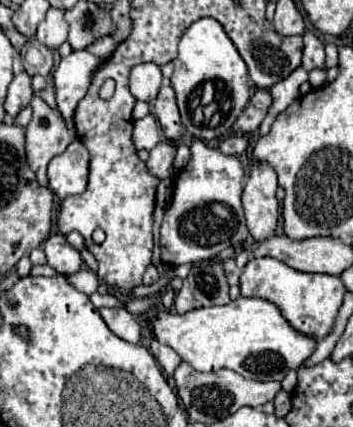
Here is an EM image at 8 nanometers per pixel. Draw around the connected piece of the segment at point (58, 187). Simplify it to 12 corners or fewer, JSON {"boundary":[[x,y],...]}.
{"boundary":[[75,138],[49,162],[49,188],[63,200],[87,188],[89,152]]}

